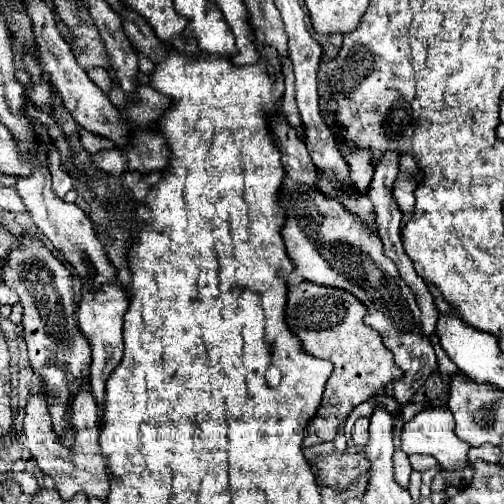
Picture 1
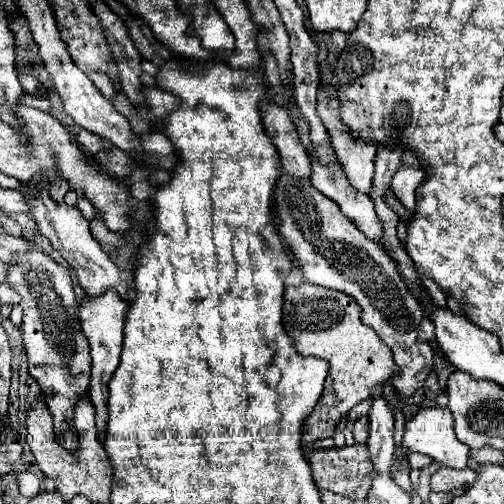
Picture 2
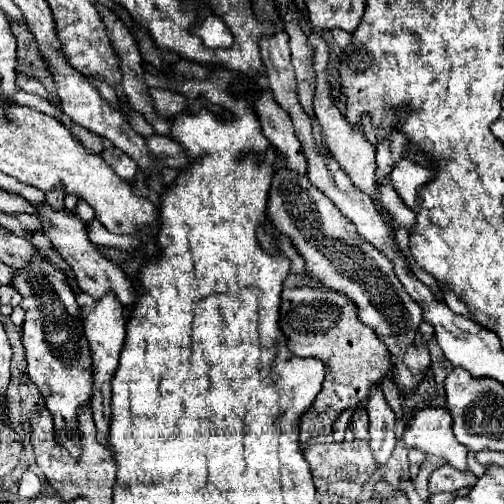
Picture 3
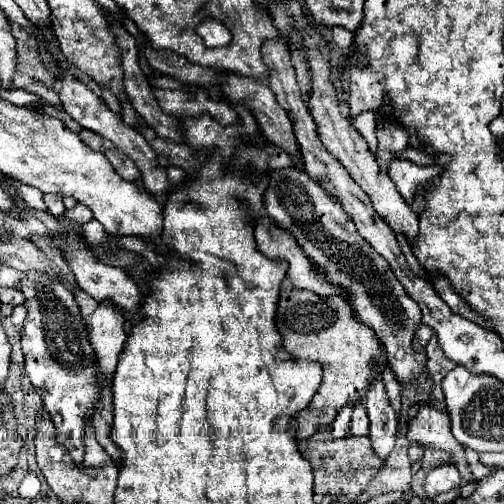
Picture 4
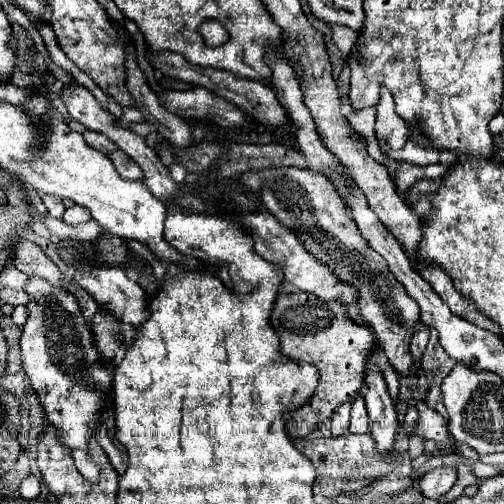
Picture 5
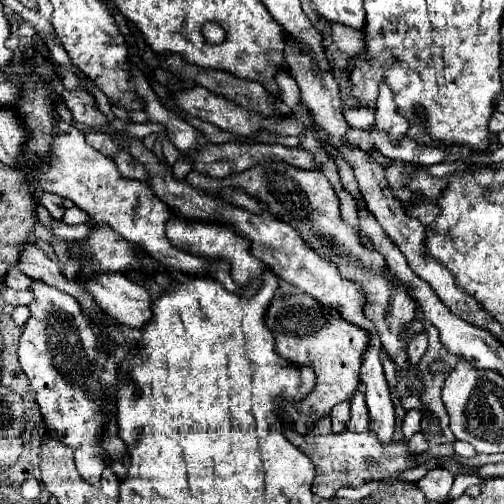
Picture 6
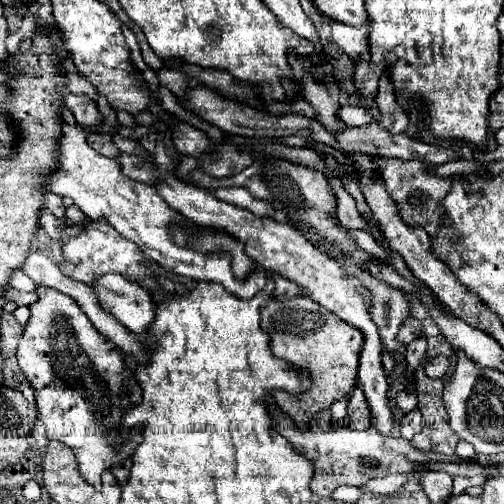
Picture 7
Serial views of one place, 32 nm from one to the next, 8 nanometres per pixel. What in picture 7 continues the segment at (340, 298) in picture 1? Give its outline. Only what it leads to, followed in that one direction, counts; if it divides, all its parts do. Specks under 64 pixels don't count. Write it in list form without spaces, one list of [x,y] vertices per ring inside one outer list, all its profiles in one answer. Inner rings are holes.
[[[294,296],[288,300],[268,300],[262,308],[262,328],[270,334],[270,344],[274,356],[306,368],[312,374],[312,388],[302,396],[288,396],[286,392],[276,392],[274,402],[284,414],[288,414],[298,428],[306,430],[312,418],[316,418],[324,408],[330,408],[336,400],[346,398],[356,386],[360,348],[364,346],[364,334],[352,324],[344,324],[338,316],[332,316],[326,308],[320,308],[310,296]]]

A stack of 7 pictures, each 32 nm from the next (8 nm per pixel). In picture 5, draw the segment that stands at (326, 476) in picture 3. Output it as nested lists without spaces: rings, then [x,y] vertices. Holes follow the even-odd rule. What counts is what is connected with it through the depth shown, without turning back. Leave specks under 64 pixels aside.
[[[344,434],[338,438],[320,438],[320,440],[294,440],[302,448],[302,454],[312,460],[316,468],[314,494],[336,498],[342,492],[358,492],[368,486],[376,476],[386,470],[392,470],[392,454],[380,454],[374,446],[370,434]]]

